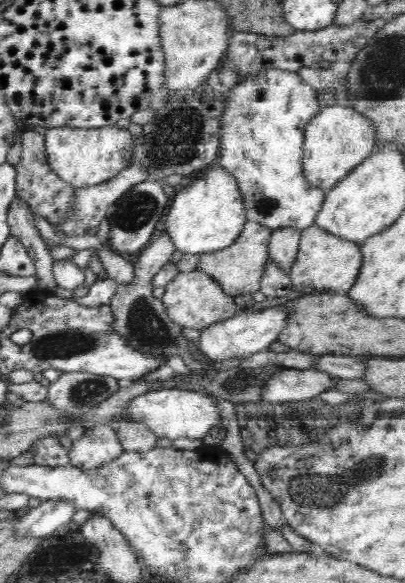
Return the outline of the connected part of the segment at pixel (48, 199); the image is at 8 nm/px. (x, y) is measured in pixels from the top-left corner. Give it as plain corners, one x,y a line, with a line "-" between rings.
31,129
22,134
21,161
16,165
16,194
28,202
34,214
45,218
54,228
62,227
75,215
78,190
76,186
65,182
53,169
46,156
45,135

